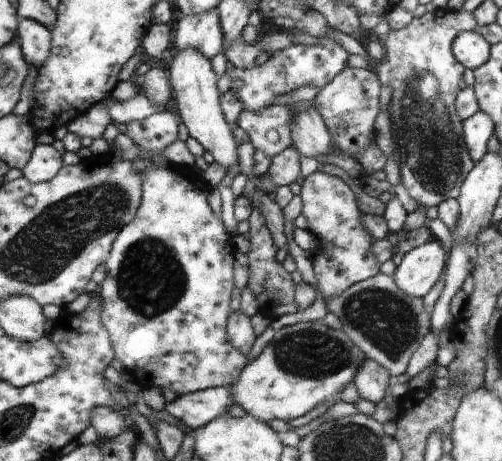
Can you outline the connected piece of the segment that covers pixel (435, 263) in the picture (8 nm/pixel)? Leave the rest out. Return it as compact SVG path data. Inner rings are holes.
M436 238L413 248L399 262L393 278L407 295L423 299L446 270L448 254Z

